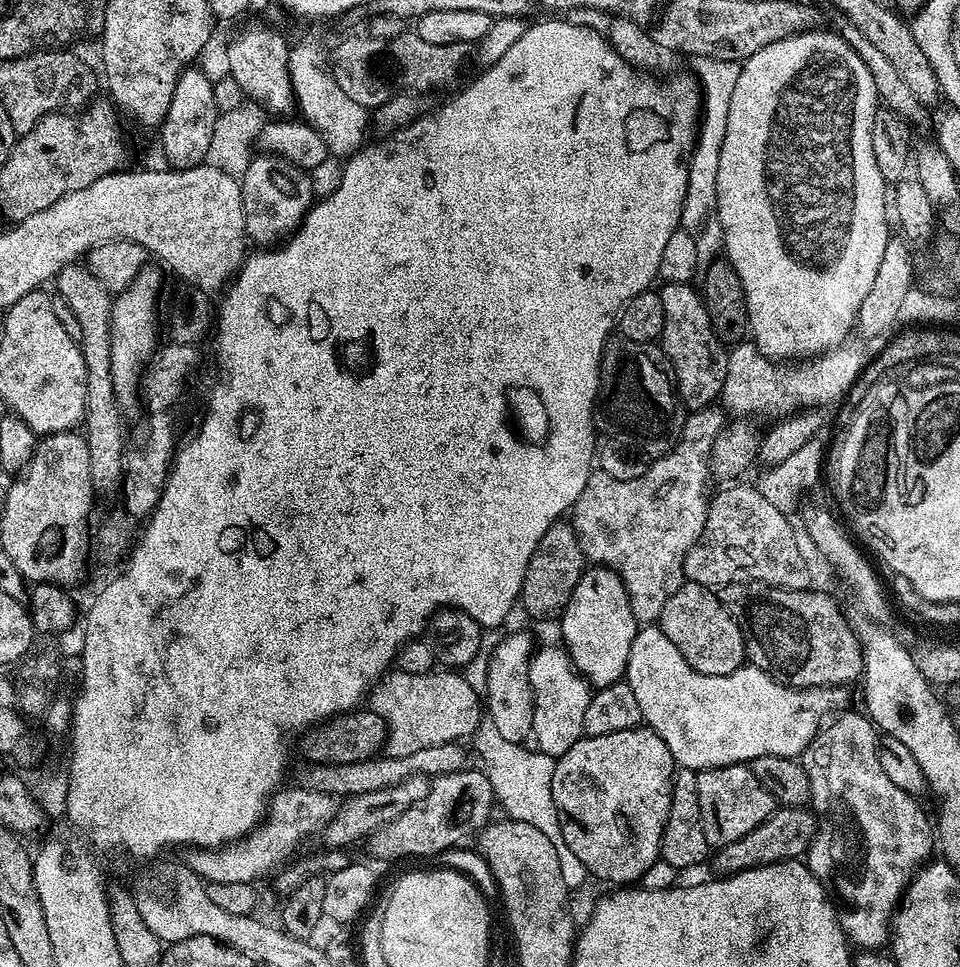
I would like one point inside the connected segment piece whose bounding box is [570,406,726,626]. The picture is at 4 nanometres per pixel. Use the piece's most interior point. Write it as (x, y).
(642, 528)

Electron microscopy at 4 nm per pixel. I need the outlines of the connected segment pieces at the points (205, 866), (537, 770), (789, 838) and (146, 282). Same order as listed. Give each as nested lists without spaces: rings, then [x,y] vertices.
[[[299,786],[291,787],[277,791],[276,795],[267,801],[264,819],[247,836],[231,844],[225,844],[219,850],[189,851],[192,853],[186,857],[188,867],[193,868],[205,882],[252,884],[263,872],[271,873],[277,865],[287,861],[293,855],[291,852],[307,836],[312,836],[315,832],[316,835],[323,833],[324,827],[334,818],[338,807],[337,797]]]
[[[481,719],[480,725],[470,737],[470,744],[476,747],[480,755],[482,771],[492,787],[492,794],[497,805],[504,807],[503,815],[510,820],[526,822],[530,826],[542,830],[546,838],[554,845],[554,854],[558,854],[558,866],[562,866],[562,878],[570,890],[576,890],[584,884],[586,873],[582,862],[566,846],[566,838],[562,838],[560,815],[554,806],[552,779],[557,757],[548,756],[545,752],[526,748],[523,743],[514,743],[502,738],[492,719]]]
[[[777,807],[750,834],[742,834],[738,842],[723,844],[710,856],[710,865],[717,877],[733,876],[742,870],[750,870],[767,864],[777,864],[783,860],[800,860],[807,853],[810,842],[816,833],[817,819],[815,812],[807,807]]]
[[[145,266],[130,282],[128,288],[112,300],[109,322],[110,374],[114,378],[114,394],[120,402],[125,402],[124,400],[130,399],[135,392],[138,392],[142,366],[147,365],[158,348],[158,343],[156,344],[156,299],[160,296],[161,269],[156,268]]]

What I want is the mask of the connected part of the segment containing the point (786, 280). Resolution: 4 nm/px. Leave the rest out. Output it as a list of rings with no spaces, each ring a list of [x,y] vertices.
[[[813,30],[787,36],[770,46],[762,46],[758,54],[749,56],[740,64],[738,83],[730,97],[730,118],[726,118],[726,138],[722,138],[722,154],[718,158],[718,218],[724,227],[723,255],[734,266],[738,278],[742,278],[742,290],[746,290],[748,326],[756,349],[764,356],[777,362],[799,362],[805,358],[820,356],[837,348],[849,339],[851,328],[857,327],[858,310],[866,302],[866,294],[874,286],[882,253],[890,235],[890,192],[878,170],[874,159],[874,142],[870,130],[874,130],[874,114],[878,107],[878,97],[874,78],[862,62],[862,58],[850,47],[839,31],[824,32]]]

